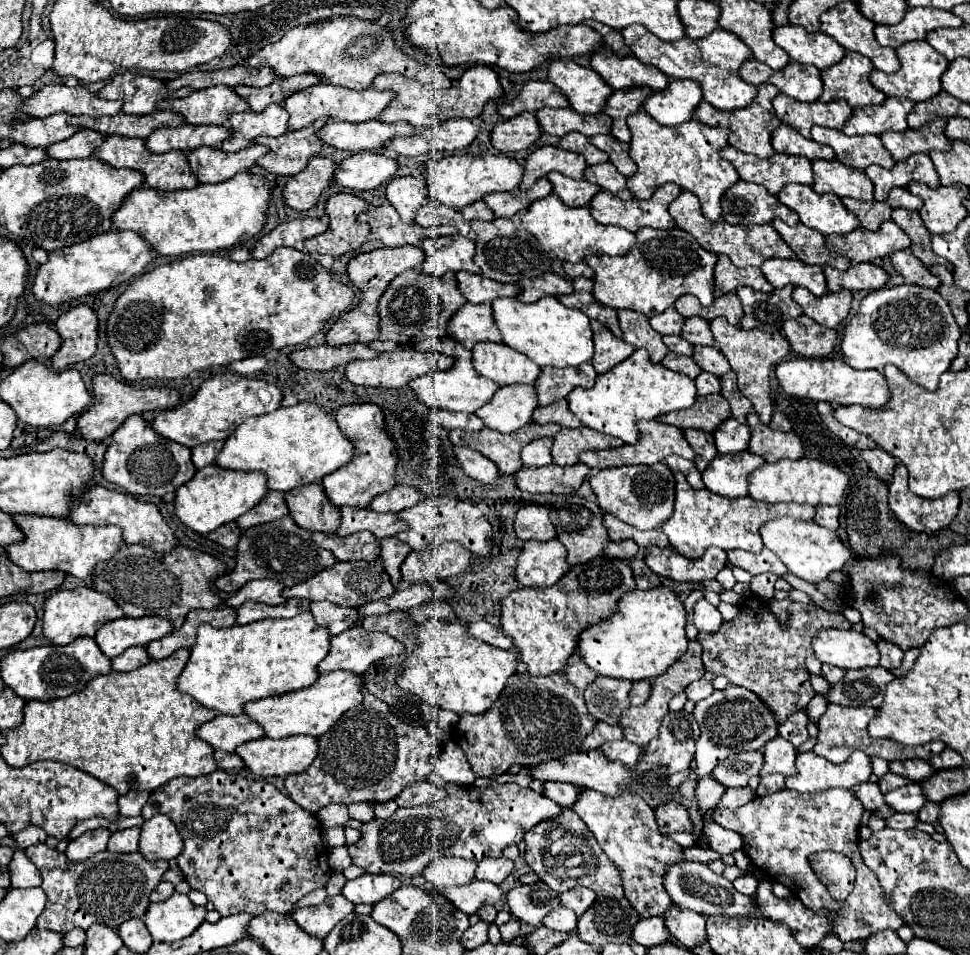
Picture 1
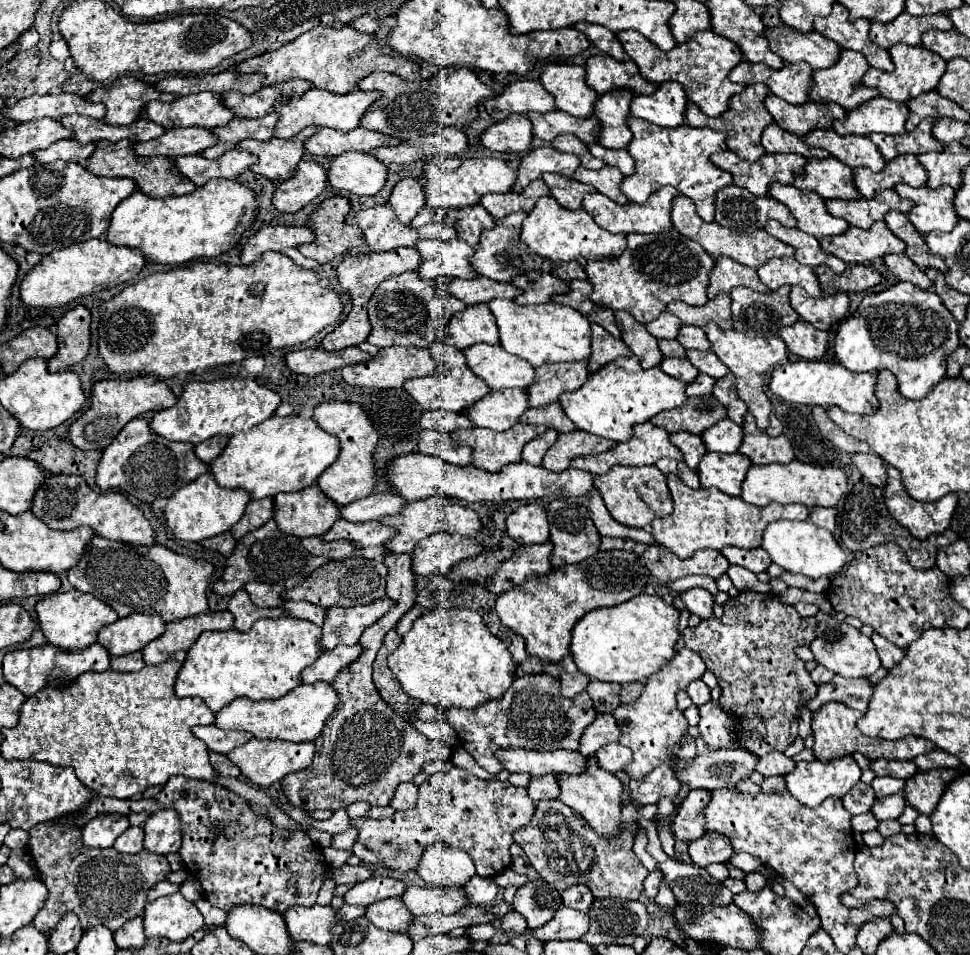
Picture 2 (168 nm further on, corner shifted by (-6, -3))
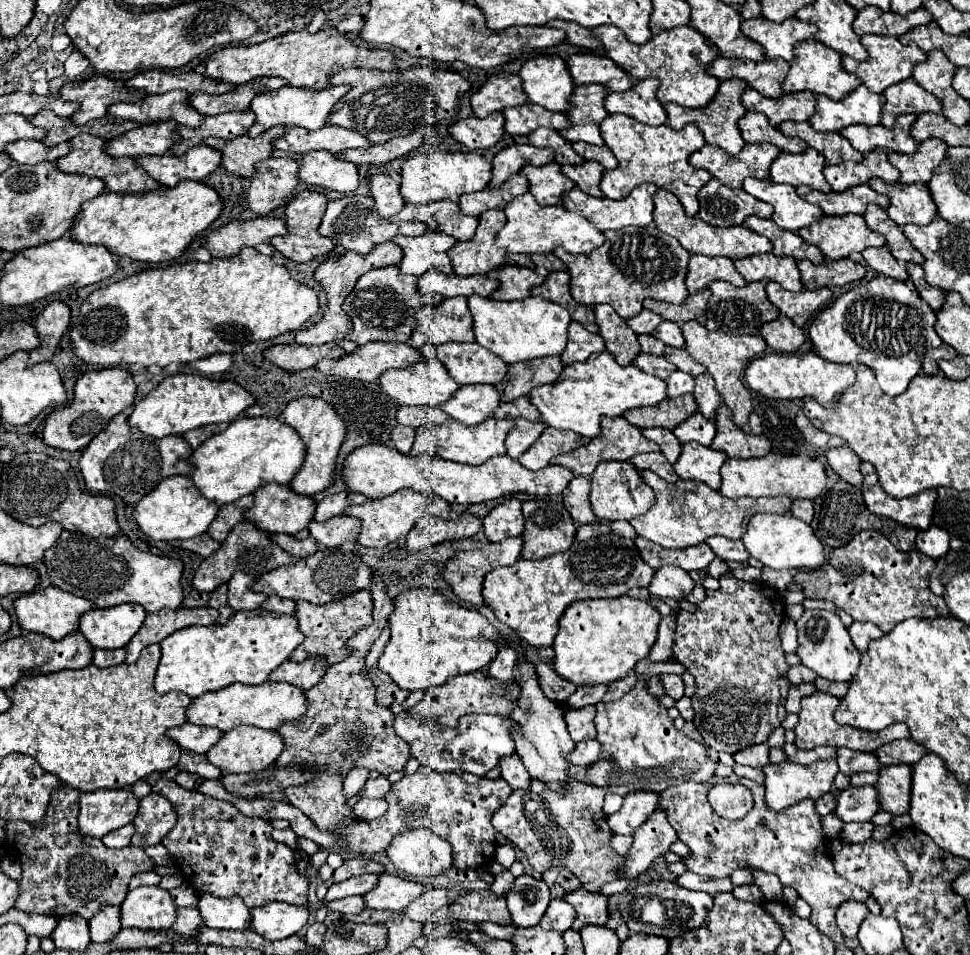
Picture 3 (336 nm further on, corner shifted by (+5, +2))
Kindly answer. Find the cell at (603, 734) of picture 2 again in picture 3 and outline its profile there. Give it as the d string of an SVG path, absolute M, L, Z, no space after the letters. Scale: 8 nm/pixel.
M587 705L583 709L571 709L565 713L565 723L569 729L569 735L575 743L585 741L585 739L597 739L597 729L593 723L595 717L595 707Z

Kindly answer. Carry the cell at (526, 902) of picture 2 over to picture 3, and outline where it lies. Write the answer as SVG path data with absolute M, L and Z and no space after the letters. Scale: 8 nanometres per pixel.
M521 875L515 879L513 889L507 893L507 907L517 927L533 927L545 913L551 895L547 883L533 875Z

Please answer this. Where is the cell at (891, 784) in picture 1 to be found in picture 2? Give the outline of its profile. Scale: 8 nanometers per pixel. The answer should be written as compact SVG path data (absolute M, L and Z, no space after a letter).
M890 776L874 778L872 780L872 788L874 788L876 796L890 796L890 794L898 794L898 792L904 790L904 780L890 778Z

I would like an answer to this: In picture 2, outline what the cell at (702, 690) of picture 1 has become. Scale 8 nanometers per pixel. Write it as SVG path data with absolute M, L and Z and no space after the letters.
M694 680L692 684L688 684L686 692L688 692L694 706L702 706L704 702L710 700L710 688L702 680Z

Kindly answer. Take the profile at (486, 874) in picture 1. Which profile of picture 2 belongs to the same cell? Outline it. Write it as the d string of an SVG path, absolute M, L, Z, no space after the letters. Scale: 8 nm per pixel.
M474 876L464 884L464 892L468 892L468 906L486 906L494 902L498 894L498 886L492 878Z

